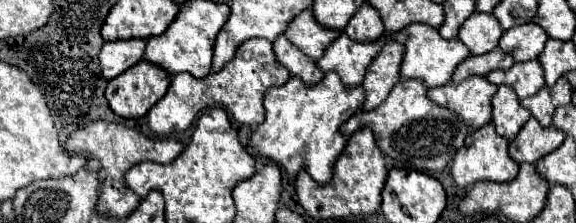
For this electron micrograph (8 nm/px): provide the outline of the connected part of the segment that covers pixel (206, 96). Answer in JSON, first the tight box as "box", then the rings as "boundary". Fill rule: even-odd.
{"box":[148,38,290,136],"boundary":[[[262,38],[246,40],[238,48],[236,56],[216,74],[208,74],[202,80],[192,78],[186,72],[172,76],[166,96],[148,112],[148,128],[156,136],[180,134],[190,128],[198,112],[212,106],[220,106],[228,110],[234,116],[234,120],[240,124],[246,124],[246,126],[262,124],[264,122],[264,106],[262,106],[264,92],[270,86],[282,86],[288,78],[290,78],[288,70],[276,64],[276,56],[272,52],[270,40],[262,40]]]}

